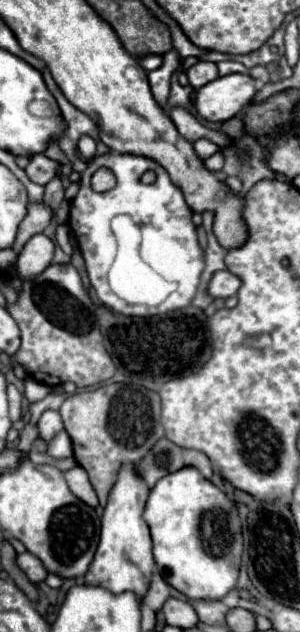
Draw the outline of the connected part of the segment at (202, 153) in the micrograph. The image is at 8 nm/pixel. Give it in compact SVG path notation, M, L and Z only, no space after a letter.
M200 138L200 140L194 142L194 150L198 152L200 158L208 158L208 156L212 156L214 152L218 152L220 148L218 148L214 142L202 142L202 138Z

